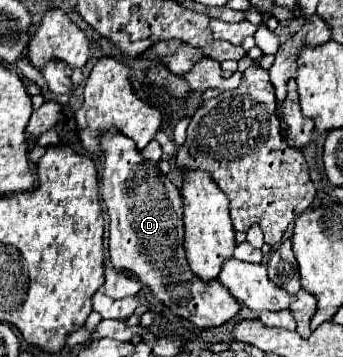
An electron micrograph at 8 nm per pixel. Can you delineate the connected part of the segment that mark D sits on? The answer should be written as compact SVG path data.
M111 130L109 134L101 136L101 146L105 150L105 170L103 170L103 204L109 214L109 256L115 268L123 268L137 276L141 282L145 282L153 296L161 300L173 314L191 320L197 328L217 328L229 320L235 320L239 316L241 304L225 290L225 286L219 284L219 280L213 280L209 284L201 282L187 264L185 250L183 250L183 198L175 184L161 174L159 162L145 160L141 152L137 150L135 142L121 132Z

